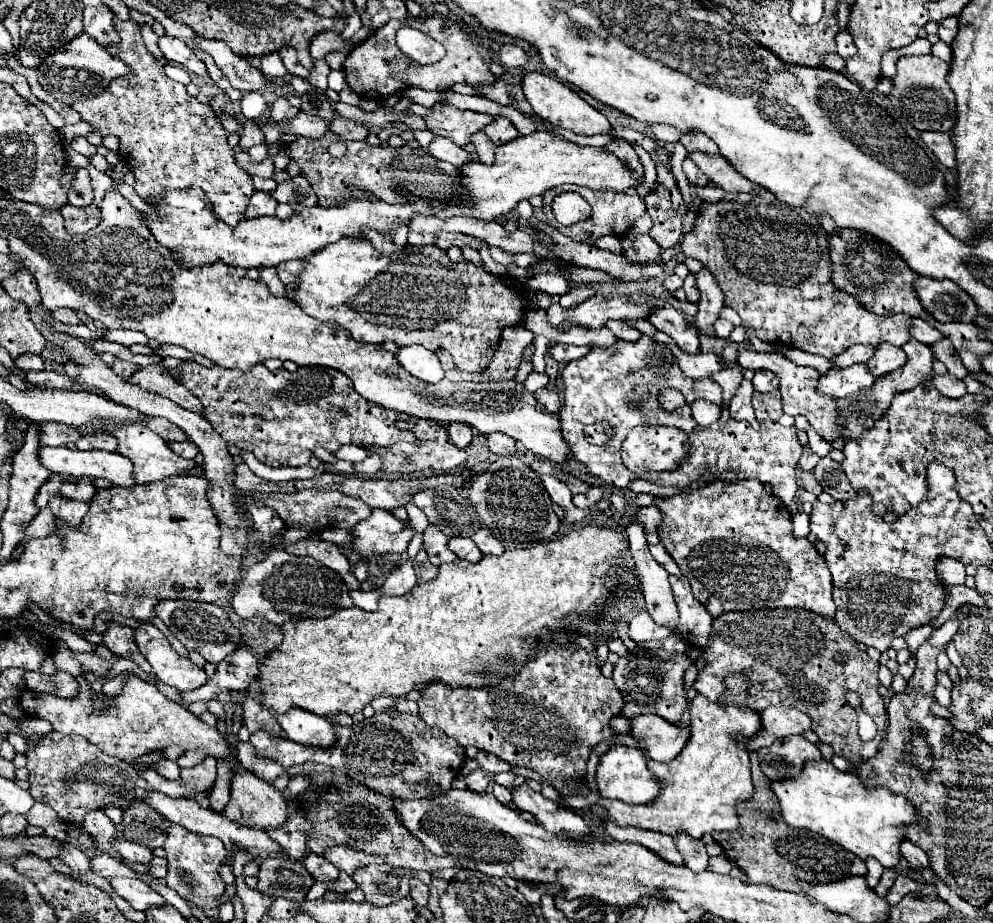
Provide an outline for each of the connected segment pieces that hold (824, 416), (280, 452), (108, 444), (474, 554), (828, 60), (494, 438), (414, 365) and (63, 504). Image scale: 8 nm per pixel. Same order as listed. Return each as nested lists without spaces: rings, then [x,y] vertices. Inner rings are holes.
[[[740,349],[736,363],[742,369],[752,369],[752,371],[768,369],[768,371],[772,371],[780,379],[780,393],[782,393],[782,397],[786,397],[784,413],[788,413],[792,417],[804,415],[808,419],[808,423],[816,429],[816,433],[822,439],[826,439],[826,441],[836,439],[836,429],[840,425],[840,421],[838,421],[838,409],[836,409],[836,399],[826,399],[826,397],[822,397],[822,395],[816,393],[816,381],[820,377],[820,373],[816,369],[798,367],[798,365],[794,365],[792,361],[788,361],[786,357],[782,357],[778,353],[756,353],[752,349]]]
[[[186,359],[178,365],[178,375],[174,379],[178,379],[178,383],[182,383],[192,395],[200,399],[204,407],[204,417],[226,443],[232,443],[238,449],[246,449],[254,453],[256,459],[268,467],[306,465],[308,459],[312,457],[314,447],[318,445],[334,453],[342,445],[390,447],[400,441],[414,441],[414,435],[410,435],[410,431],[400,431],[394,425],[394,421],[404,419],[406,415],[370,403],[368,399],[364,399],[354,391],[346,375],[330,367],[298,367],[298,371],[290,373],[286,369],[268,371],[264,365],[254,365],[250,371],[242,373],[218,365],[204,367],[192,359]]]
[[[92,435],[92,437],[80,437],[76,441],[78,449],[104,449],[104,451],[116,451],[116,441],[110,435]]]
[[[454,537],[448,541],[448,549],[454,551],[460,559],[466,559],[470,563],[478,563],[482,559],[480,549],[476,547],[476,543],[472,539],[462,539],[462,537]]]
[[[828,53],[828,55],[824,55],[824,61],[822,61],[822,65],[824,65],[826,69],[842,71],[842,69],[844,69],[844,59],[842,59],[838,53]]]
[[[490,433],[488,435],[488,447],[496,455],[514,455],[516,453],[516,441],[502,435],[502,433]]]
[[[410,345],[402,347],[396,353],[400,365],[412,373],[414,377],[426,381],[426,383],[438,383],[444,379],[444,369],[436,357],[434,351],[428,351],[422,345]]]
[[[54,495],[54,499],[50,499],[50,511],[54,519],[62,521],[66,527],[78,529],[84,515],[88,513],[88,503],[74,503],[72,499],[58,499]]]

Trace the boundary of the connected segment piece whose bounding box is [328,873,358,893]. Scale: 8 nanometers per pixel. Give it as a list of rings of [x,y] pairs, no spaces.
[[[340,873],[340,875],[342,875],[342,879],[338,879],[338,883],[328,883],[330,889],[334,889],[338,893],[348,893],[348,891],[354,891],[358,887],[352,877],[348,877],[346,873]]]

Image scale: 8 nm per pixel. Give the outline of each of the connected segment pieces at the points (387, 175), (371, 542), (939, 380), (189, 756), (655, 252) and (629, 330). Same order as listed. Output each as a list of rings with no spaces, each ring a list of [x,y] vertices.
[[[330,133],[322,139],[306,139],[298,137],[294,143],[288,143],[284,147],[290,161],[296,161],[300,167],[300,173],[310,181],[314,187],[314,193],[318,197],[318,205],[330,207],[338,203],[342,197],[348,197],[350,189],[360,189],[366,193],[374,193],[374,197],[386,201],[386,203],[400,203],[402,197],[396,193],[398,187],[404,191],[410,191],[418,197],[430,197],[430,199],[452,199],[454,195],[460,195],[460,177],[458,169],[450,163],[434,161],[432,155],[426,155],[422,147],[376,147],[368,145],[364,141],[346,141],[348,151],[340,159],[332,159],[328,153],[330,143],[338,141],[338,135]]]
[[[372,509],[372,515],[352,527],[352,551],[360,555],[360,561],[366,561],[372,555],[386,553],[404,553],[414,529],[398,519],[390,511]]]
[[[928,375],[926,379],[928,379],[944,397],[960,399],[962,395],[966,395],[966,385],[964,385],[964,381],[952,377],[952,375]]]
[[[186,751],[178,757],[178,767],[194,767],[206,757],[206,751]]]
[[[638,235],[638,237],[634,239],[632,251],[626,251],[626,259],[628,259],[630,263],[638,263],[638,265],[662,263],[660,253],[662,253],[662,249],[658,247],[658,243],[652,241],[650,235]]]
[[[610,321],[610,323],[606,323],[606,327],[622,341],[638,341],[642,335],[640,331],[636,331],[632,325],[628,325],[624,321]]]

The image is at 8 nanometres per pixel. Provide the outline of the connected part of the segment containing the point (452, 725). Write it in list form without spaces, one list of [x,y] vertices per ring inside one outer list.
[[[549,640],[535,643],[540,649],[536,649],[536,653],[526,661],[526,667],[522,667],[514,679],[504,677],[496,685],[484,687],[448,687],[440,681],[428,683],[420,691],[420,717],[428,725],[444,729],[462,747],[474,745],[510,765],[528,767],[548,781],[560,797],[572,797],[578,787],[586,787],[586,763],[592,749],[614,735],[610,719],[620,715],[624,699],[614,681],[602,675],[596,653],[588,653],[578,643],[570,643],[570,647],[559,647]]]

